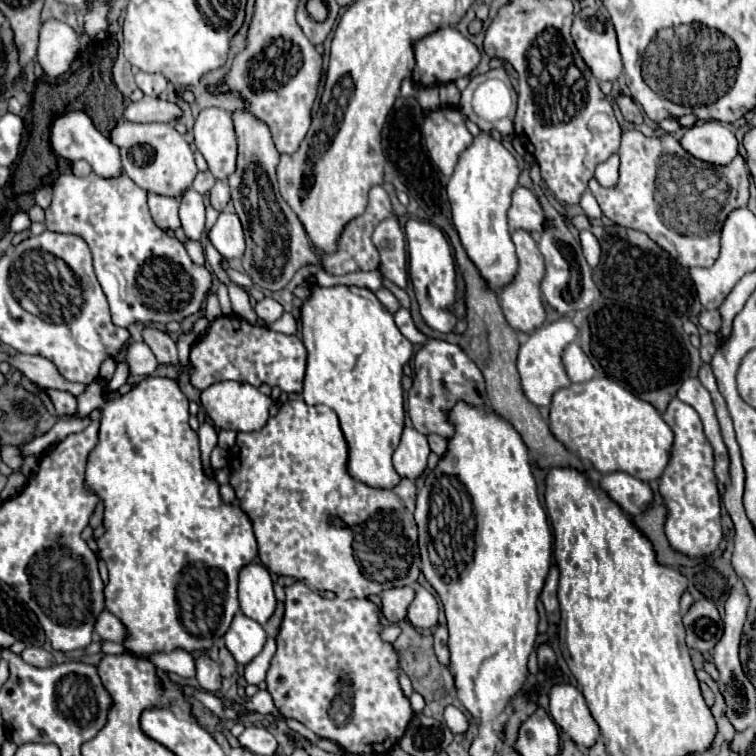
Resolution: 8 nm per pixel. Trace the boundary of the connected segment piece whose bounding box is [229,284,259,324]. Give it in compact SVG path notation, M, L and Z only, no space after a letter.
M229 284L231 286L231 290L229 290L229 298L231 298L231 304L233 304L233 312L237 314L237 316L245 316L245 320L249 320L249 322L255 322L255 324L259 324L259 320L257 320L257 316L253 314L253 308L251 308L251 304L249 304L249 296L247 296L247 292L243 290L243 288L233 288L233 284Z

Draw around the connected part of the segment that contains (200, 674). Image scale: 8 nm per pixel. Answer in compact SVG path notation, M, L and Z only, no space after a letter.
M207 654L197 656L197 682L207 692L219 692L221 690L219 664L213 662Z

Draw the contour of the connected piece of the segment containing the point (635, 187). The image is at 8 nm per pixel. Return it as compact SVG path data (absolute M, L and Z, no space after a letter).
M637 130L623 132L619 154L621 168L615 188L601 188L595 180L589 182L589 190L597 198L603 214L625 228L643 230L685 268L711 266L719 258L721 220L725 220L731 210L745 206L749 200L749 170L745 168L745 160L737 156L727 166L713 166L685 152L673 136L647 138Z

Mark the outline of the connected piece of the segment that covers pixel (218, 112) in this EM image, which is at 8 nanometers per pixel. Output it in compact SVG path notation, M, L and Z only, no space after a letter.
M205 108L199 112L193 126L195 146L205 156L211 174L217 180L227 180L235 172L237 142L231 114L221 108Z

